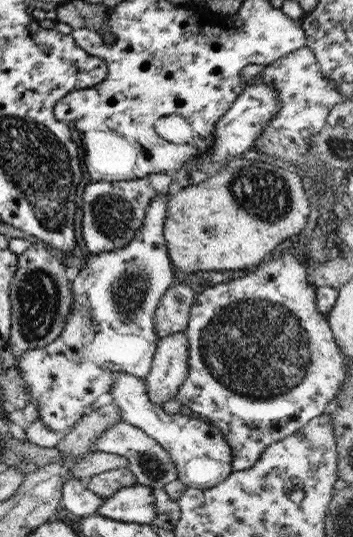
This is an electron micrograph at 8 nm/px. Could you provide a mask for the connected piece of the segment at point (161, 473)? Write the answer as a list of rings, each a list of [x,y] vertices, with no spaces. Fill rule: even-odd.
[[[117,422],[99,434],[97,441],[91,447],[91,453],[105,452],[126,460],[126,468],[131,472],[138,485],[149,489],[162,489],[163,485],[177,479],[177,470],[169,454],[139,428],[130,426],[127,422]]]

